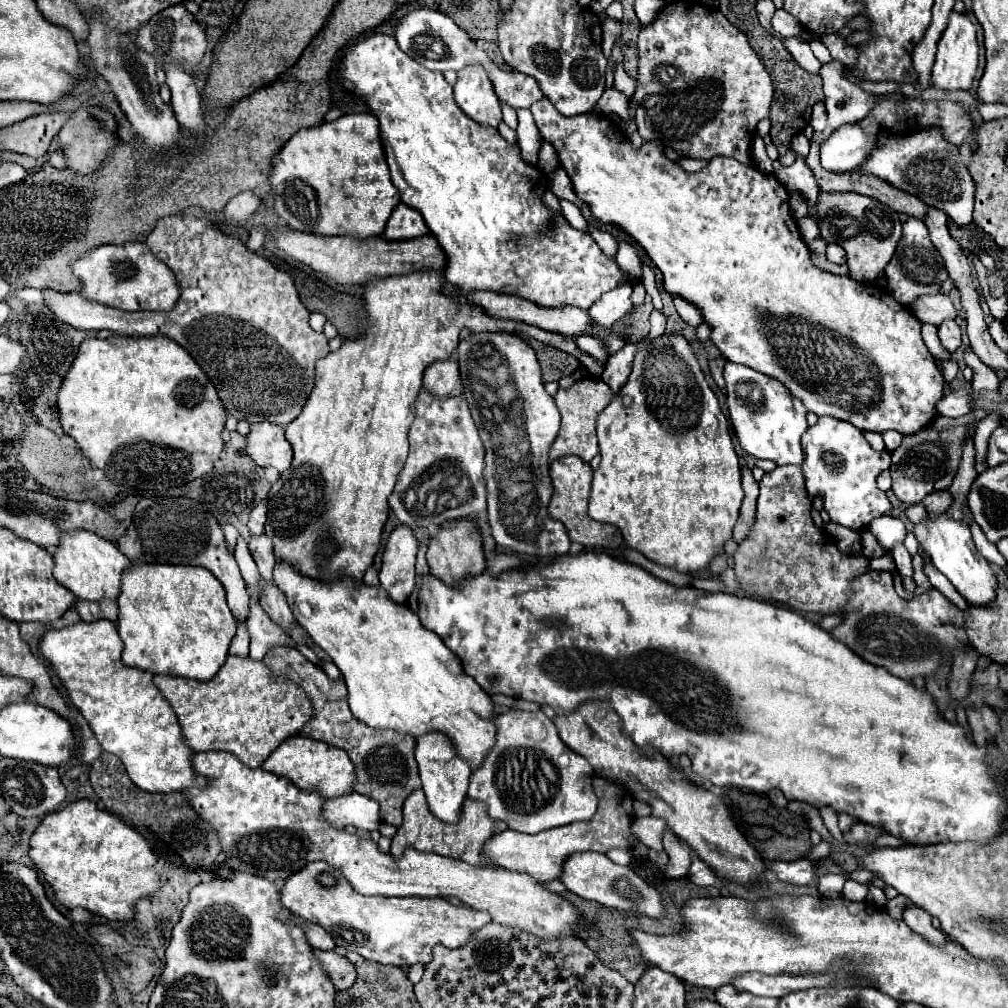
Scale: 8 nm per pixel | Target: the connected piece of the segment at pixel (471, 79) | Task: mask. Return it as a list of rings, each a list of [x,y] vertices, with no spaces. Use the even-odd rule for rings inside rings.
[[[466,67],[458,71],[458,81],[454,85],[454,99],[458,107],[476,123],[498,127],[502,121],[500,101],[494,93],[486,71],[482,67]]]

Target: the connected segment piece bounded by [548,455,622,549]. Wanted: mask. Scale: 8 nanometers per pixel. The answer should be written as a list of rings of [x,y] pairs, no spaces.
[[[562,457],[550,463],[550,477],[554,485],[554,495],[548,505],[548,513],[552,519],[564,523],[570,541],[580,543],[584,547],[606,547],[606,549],[618,549],[622,545],[622,535],[614,525],[600,523],[590,519],[588,515],[588,495],[592,485],[592,469],[588,463],[584,463],[578,457]]]

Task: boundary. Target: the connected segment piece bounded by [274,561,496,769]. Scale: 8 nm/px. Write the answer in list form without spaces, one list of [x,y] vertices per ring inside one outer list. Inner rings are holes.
[[[276,563],[274,583],[286,595],[296,621],[308,631],[312,641],[330,655],[330,659],[344,675],[344,683],[348,687],[348,703],[354,717],[374,729],[392,729],[414,739],[432,731],[444,733],[452,741],[456,753],[472,769],[478,767],[478,763],[482,763],[482,755],[494,747],[496,707],[492,697],[464,673],[462,663],[452,651],[444,647],[442,639],[438,639],[434,631],[424,629],[418,615],[412,613],[406,605],[390,601],[382,587],[368,587],[364,583],[356,587],[350,577],[342,577],[334,583],[322,583],[304,577],[294,567],[286,565],[288,563]]]

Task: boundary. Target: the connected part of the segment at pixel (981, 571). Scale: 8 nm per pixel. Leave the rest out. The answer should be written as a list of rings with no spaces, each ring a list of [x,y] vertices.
[[[928,513],[926,521],[916,523],[912,527],[914,537],[918,539],[922,551],[930,557],[932,565],[950,579],[950,583],[956,587],[956,591],[974,605],[990,605],[996,591],[996,577],[988,565],[988,561],[976,551],[976,545],[970,535],[970,527],[964,521],[958,521],[950,517],[948,513]]]

